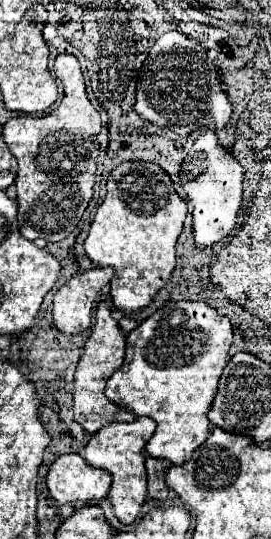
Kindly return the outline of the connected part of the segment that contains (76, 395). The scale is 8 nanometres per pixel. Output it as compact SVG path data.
M101 303L97 313L95 313L95 325L91 329L91 337L85 343L83 357L79 359L77 373L75 373L75 383L73 383L73 411L75 411L75 419L89 435L97 433L101 427L105 427L105 425L109 425L113 421L133 423L137 419L137 415L133 415L131 411L127 411L123 407L117 407L115 403L111 403L105 397L107 379L121 367L123 357L125 357L125 335L119 329L117 321L111 317L109 305Z

